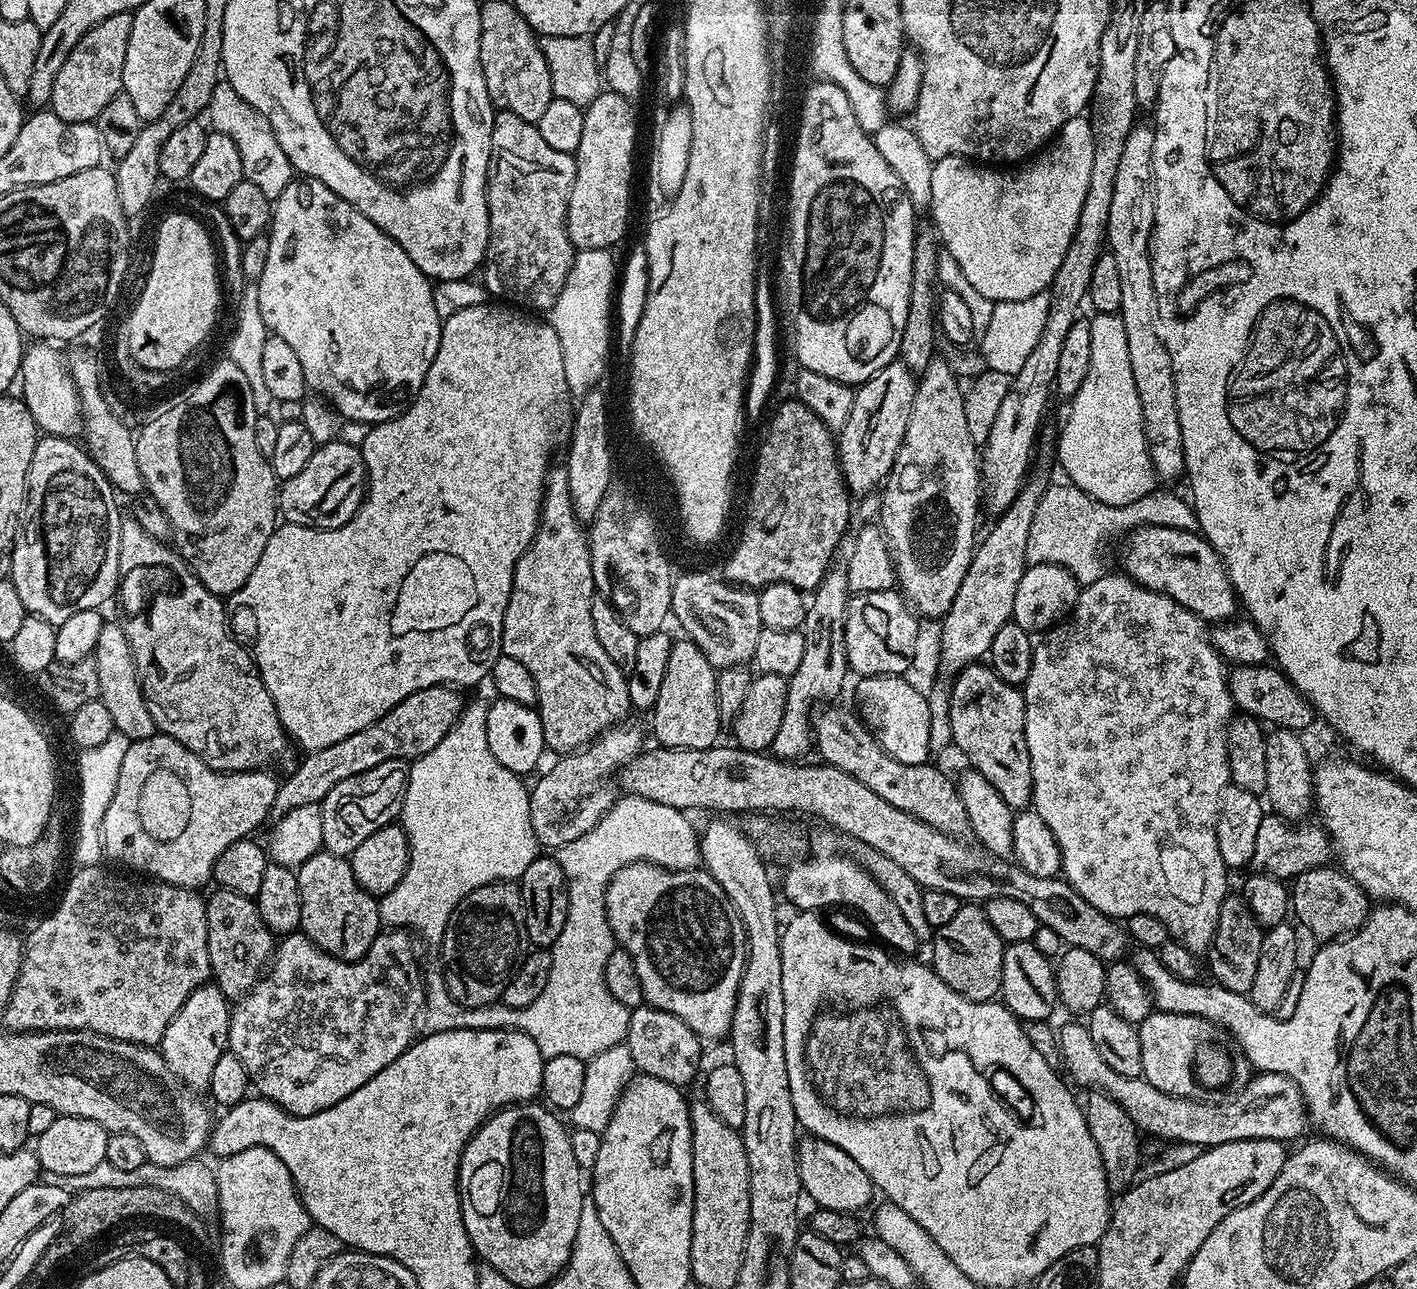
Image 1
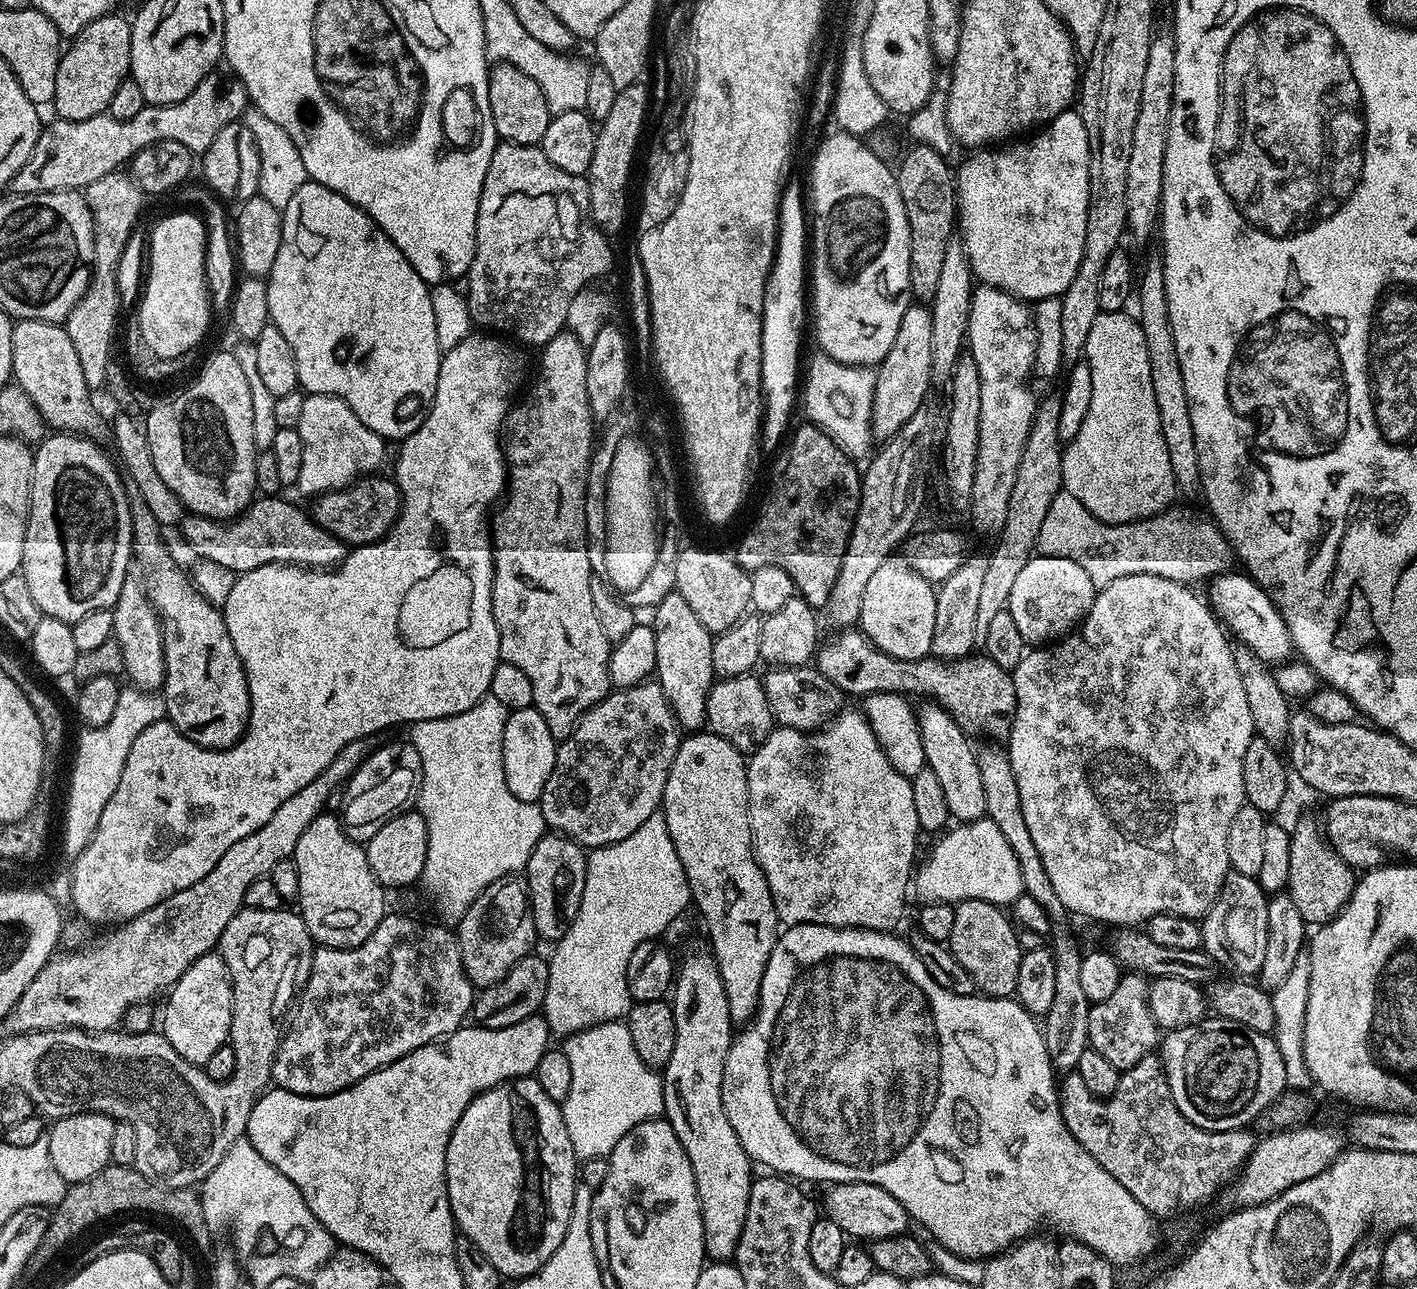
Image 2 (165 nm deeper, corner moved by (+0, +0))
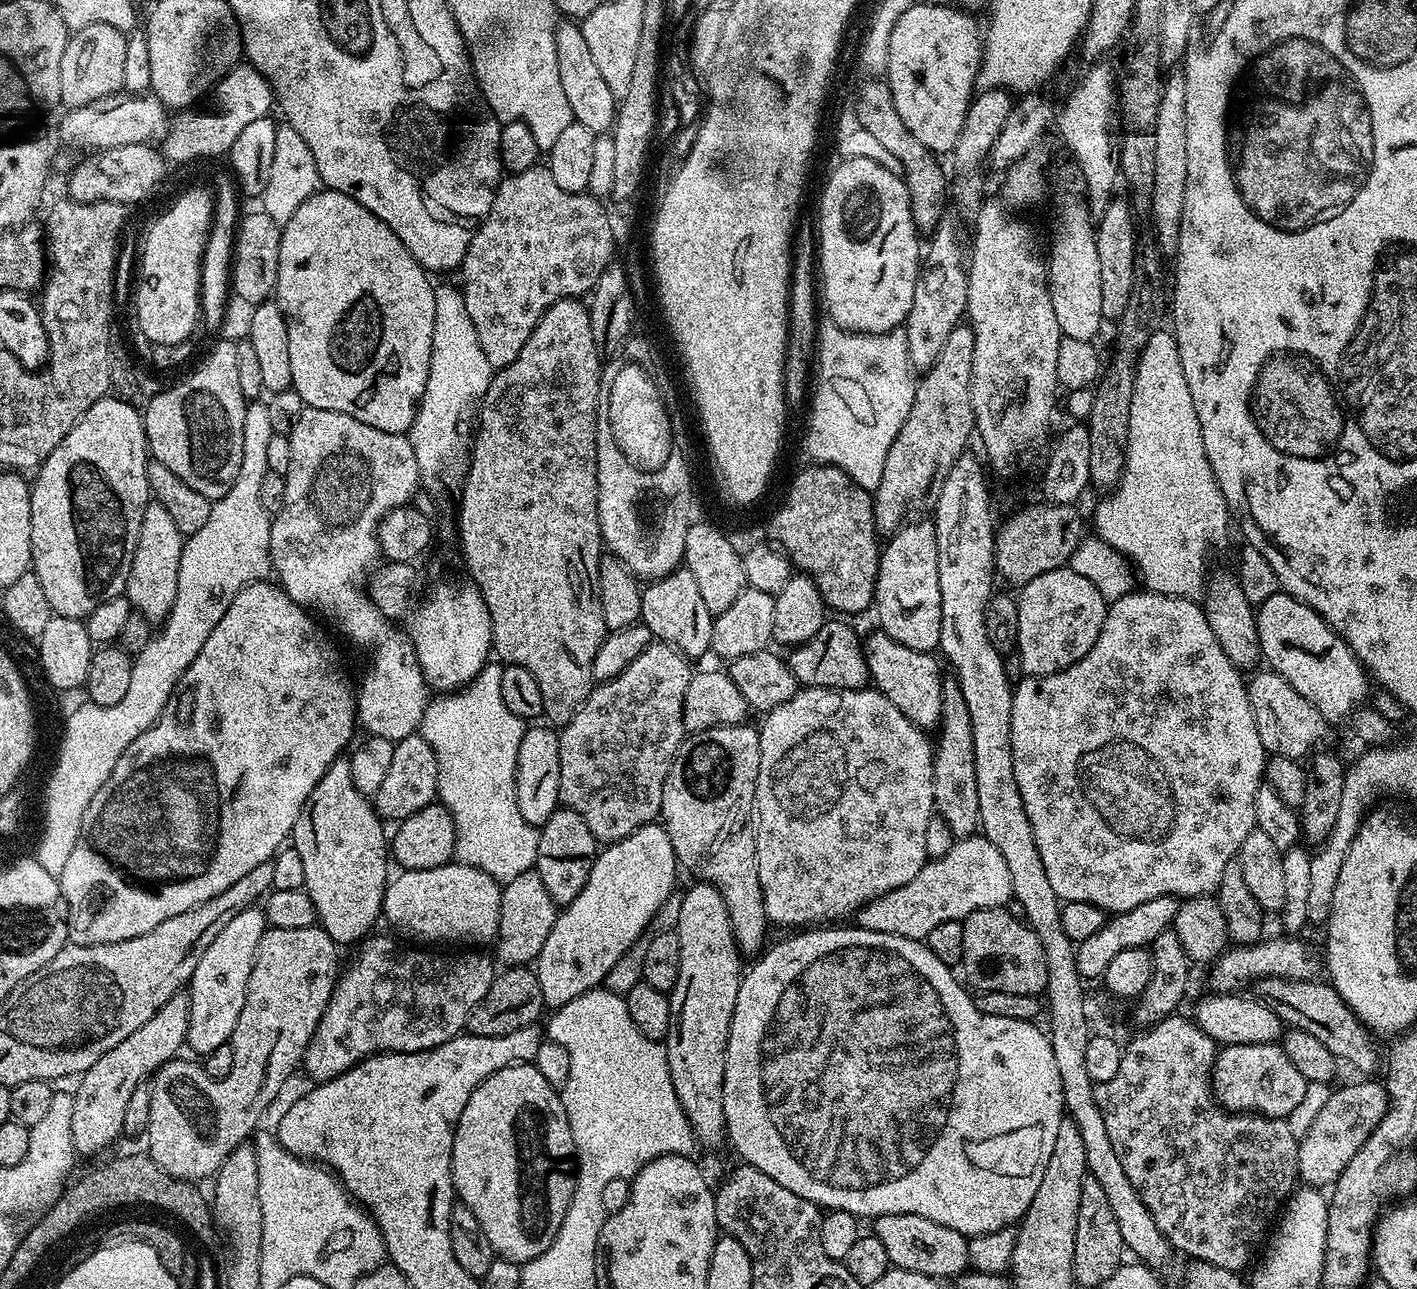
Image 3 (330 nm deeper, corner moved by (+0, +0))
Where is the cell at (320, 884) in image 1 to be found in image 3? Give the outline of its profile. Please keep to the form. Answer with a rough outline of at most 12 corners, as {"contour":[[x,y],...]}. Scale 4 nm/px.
{"contour":[[348,758],[310,790],[290,844],[337,945],[381,919],[390,840]]}

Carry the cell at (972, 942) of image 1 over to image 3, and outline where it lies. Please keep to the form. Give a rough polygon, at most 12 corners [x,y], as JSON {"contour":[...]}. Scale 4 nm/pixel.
{"contour":[[1007,907],[962,921],[964,972],[985,992],[1040,996],[1046,954]]}

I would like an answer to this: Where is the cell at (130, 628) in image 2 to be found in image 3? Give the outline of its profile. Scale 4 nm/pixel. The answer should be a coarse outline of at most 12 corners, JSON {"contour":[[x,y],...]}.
{"contour":[[149,502],[126,595],[153,626],[178,594],[185,539]]}

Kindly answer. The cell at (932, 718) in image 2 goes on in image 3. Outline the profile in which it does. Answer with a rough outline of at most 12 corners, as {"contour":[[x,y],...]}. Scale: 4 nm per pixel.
{"contour":[[885,632],[864,644],[868,675],[912,724],[935,729],[942,675],[932,652]]}

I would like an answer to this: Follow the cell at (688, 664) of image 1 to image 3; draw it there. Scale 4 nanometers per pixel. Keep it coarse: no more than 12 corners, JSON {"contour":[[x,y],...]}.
{"contour":[[686,567],[642,591],[640,620],[683,656],[709,655],[713,615]]}

